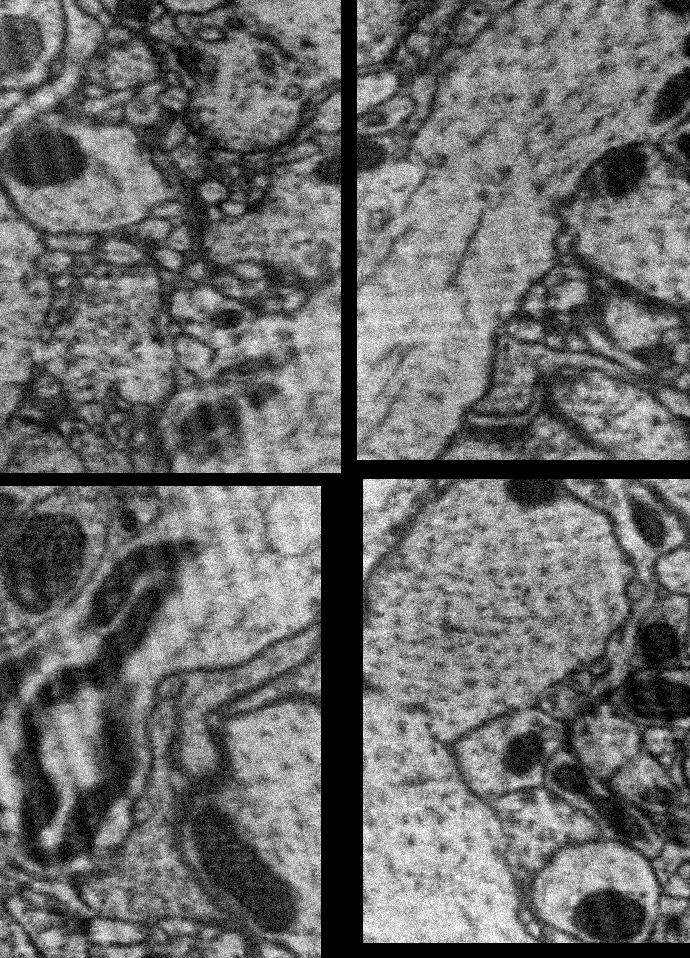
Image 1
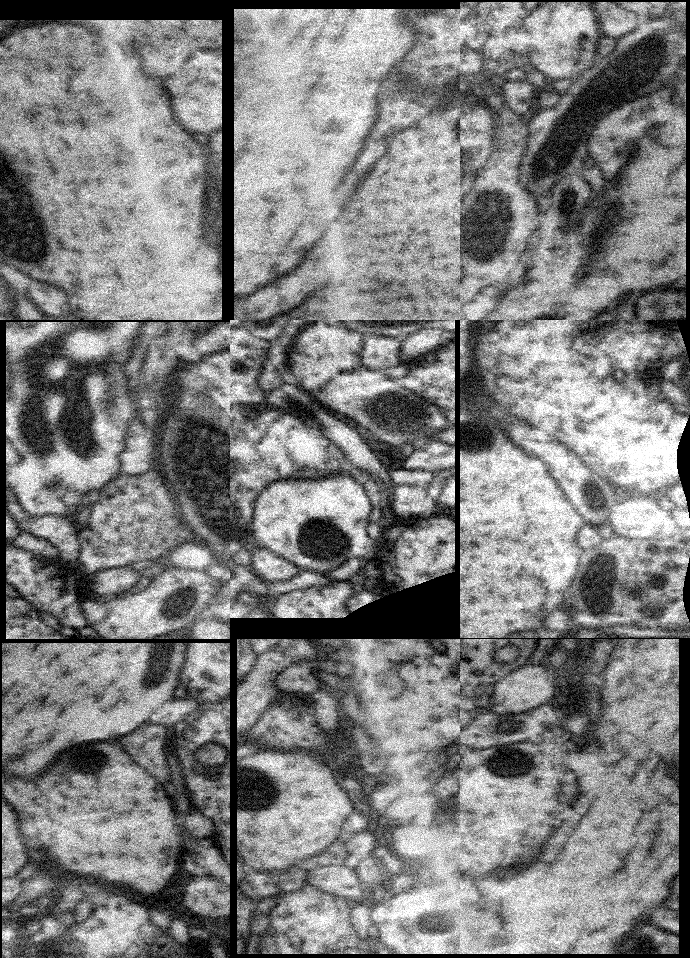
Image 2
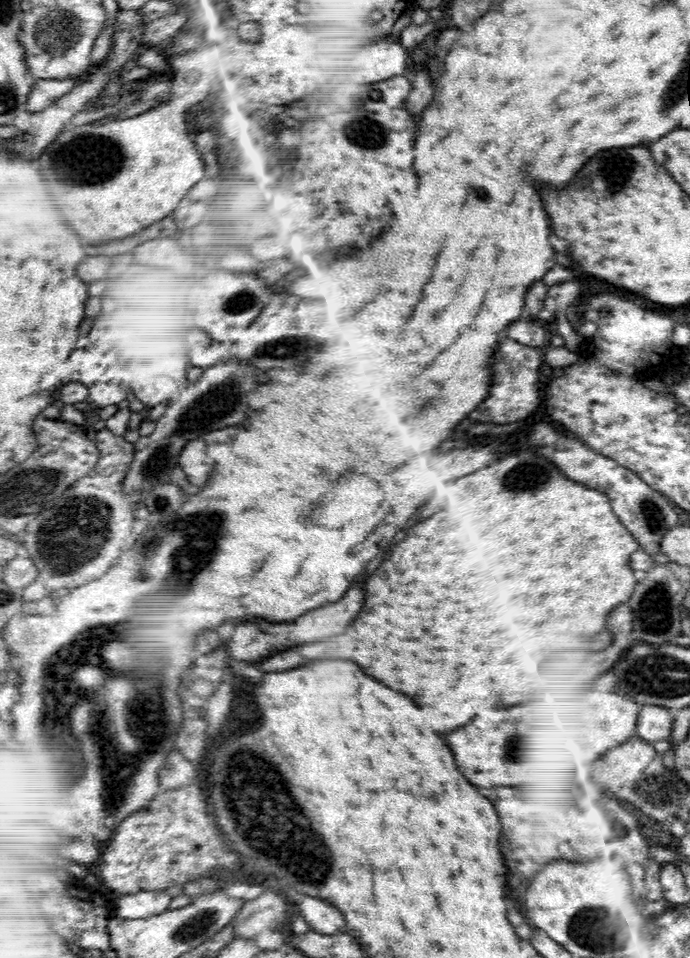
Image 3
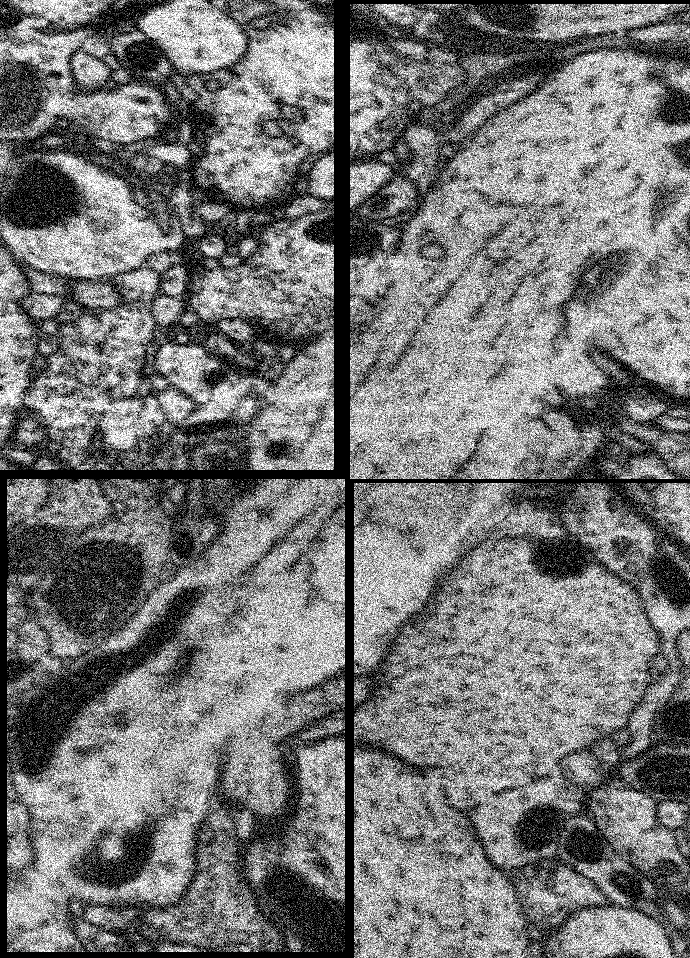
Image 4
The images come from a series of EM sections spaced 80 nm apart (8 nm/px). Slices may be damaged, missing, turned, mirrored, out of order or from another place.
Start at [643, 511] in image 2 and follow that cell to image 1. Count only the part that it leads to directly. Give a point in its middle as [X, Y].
[685, 572]

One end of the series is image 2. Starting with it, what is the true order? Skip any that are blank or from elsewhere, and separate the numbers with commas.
2, 3, 1, 4

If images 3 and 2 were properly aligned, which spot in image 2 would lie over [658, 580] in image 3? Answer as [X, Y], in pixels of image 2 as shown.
[600, 562]

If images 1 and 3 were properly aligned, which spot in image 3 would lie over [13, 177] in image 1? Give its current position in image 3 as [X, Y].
[50, 177]

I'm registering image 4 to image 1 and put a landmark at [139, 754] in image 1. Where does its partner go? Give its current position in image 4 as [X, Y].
[200, 770]

